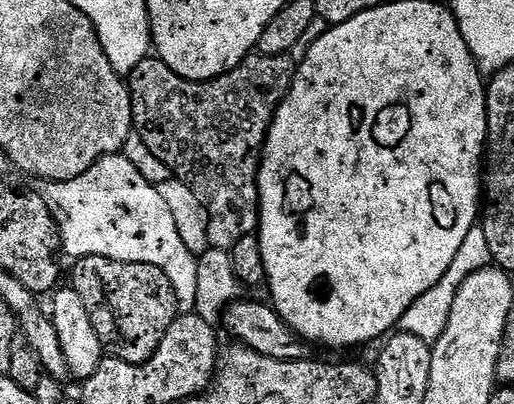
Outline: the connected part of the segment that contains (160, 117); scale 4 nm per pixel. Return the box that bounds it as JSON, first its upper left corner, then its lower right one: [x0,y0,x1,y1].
[128,54,296,250]

